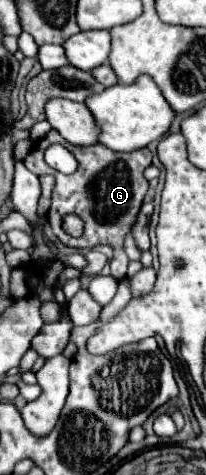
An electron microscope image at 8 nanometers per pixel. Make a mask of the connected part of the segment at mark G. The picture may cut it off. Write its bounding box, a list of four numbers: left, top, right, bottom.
[24,130,152,280]

